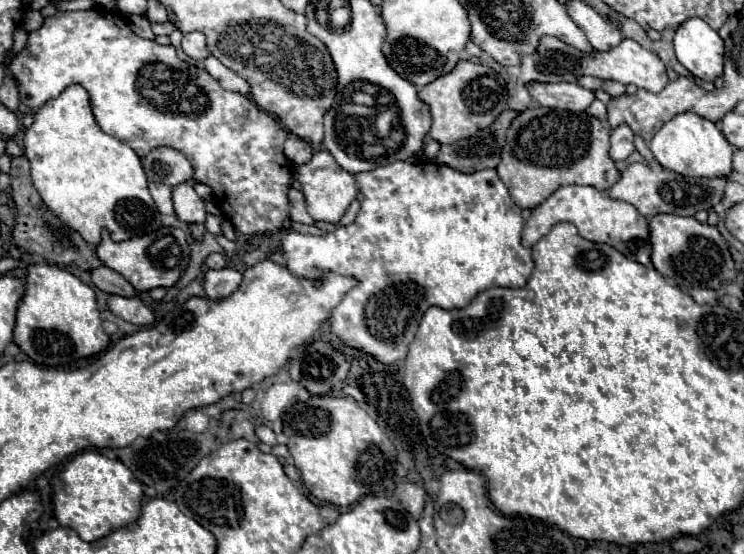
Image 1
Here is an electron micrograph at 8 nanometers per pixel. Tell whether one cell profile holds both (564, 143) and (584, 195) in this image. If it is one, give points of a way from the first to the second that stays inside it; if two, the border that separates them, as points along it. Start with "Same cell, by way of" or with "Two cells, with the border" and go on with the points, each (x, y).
Two cells, with the border (532, 209), (542, 204), (561, 186), (594, 186), (603, 192), (607, 192)

